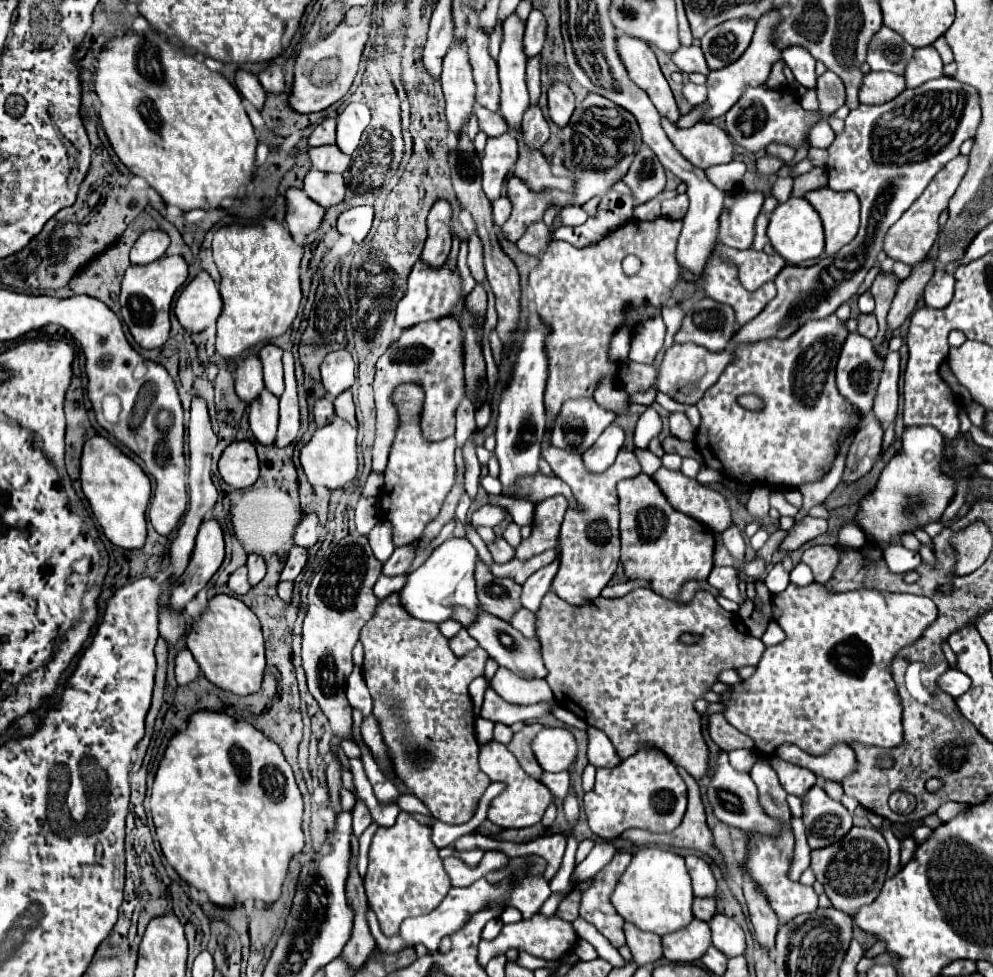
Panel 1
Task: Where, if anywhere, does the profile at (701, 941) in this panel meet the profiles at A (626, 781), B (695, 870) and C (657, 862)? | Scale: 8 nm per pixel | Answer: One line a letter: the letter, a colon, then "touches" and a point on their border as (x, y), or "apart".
A: apart
B: apart
C: touches (679, 928)

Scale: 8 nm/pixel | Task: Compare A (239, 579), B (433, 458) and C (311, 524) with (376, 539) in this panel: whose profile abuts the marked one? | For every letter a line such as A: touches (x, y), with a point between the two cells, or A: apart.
A: apart
B: touches (392, 530)
C: apart

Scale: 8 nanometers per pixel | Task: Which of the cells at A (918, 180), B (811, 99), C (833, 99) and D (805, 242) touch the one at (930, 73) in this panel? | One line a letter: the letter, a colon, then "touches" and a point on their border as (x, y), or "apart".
A: touches (925, 82)
B: apart
C: apart
D: apart

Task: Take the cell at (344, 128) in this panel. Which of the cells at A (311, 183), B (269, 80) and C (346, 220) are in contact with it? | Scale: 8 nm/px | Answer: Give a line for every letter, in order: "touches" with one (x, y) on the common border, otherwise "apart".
A: apart
B: apart
C: apart

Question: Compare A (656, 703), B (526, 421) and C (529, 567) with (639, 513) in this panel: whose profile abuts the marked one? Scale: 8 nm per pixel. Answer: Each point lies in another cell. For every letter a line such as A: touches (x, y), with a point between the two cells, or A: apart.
A: touches (663, 596)
B: apart
C: apart

